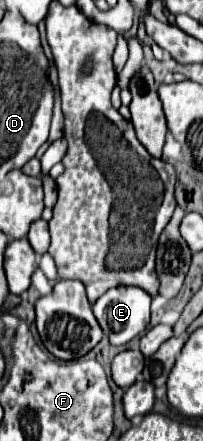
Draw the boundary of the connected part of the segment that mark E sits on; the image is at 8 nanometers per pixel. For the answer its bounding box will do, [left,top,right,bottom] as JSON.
[94,286,150,346]

